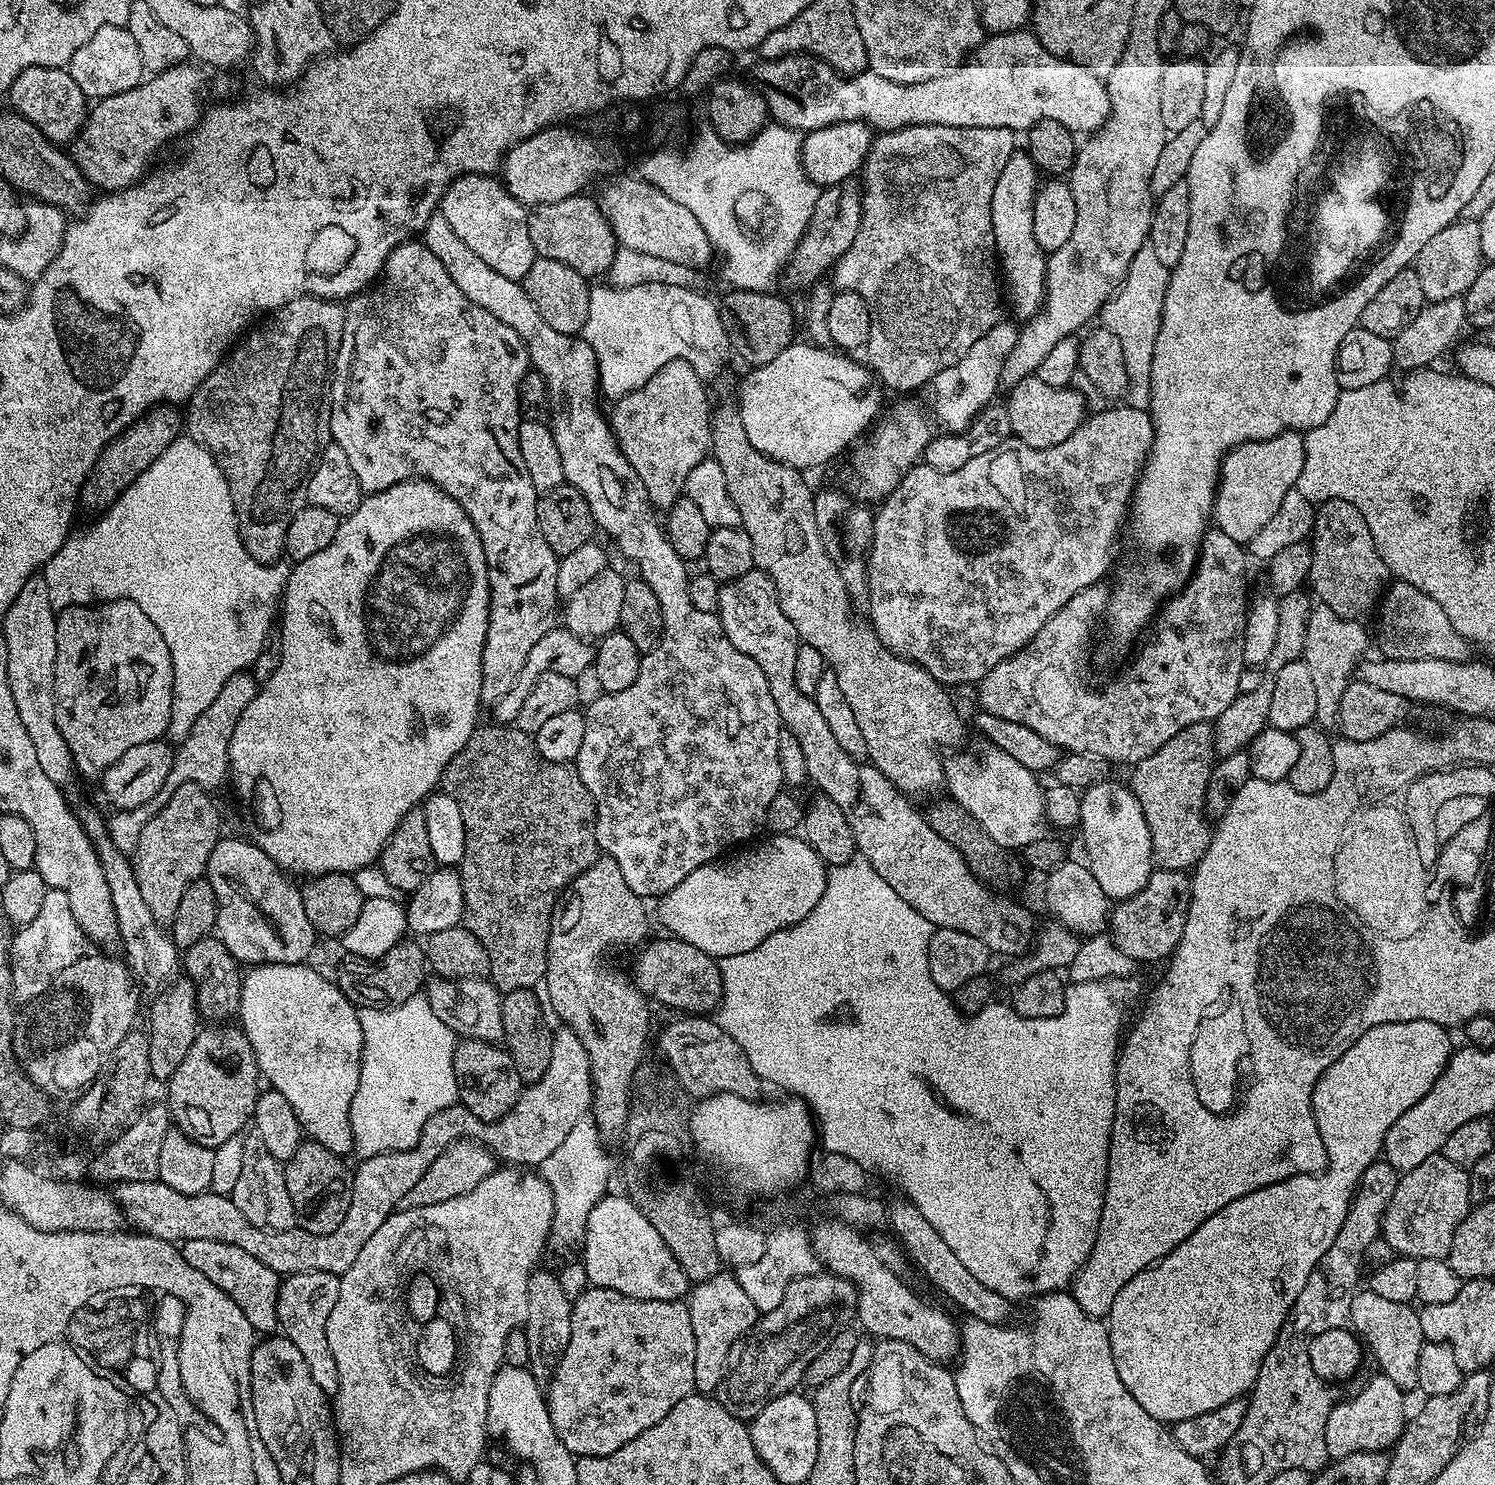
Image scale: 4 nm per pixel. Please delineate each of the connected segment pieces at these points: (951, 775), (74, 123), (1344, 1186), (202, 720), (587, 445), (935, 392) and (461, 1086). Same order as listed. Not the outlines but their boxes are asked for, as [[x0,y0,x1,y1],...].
[[944,747,1045,850],[6,66,86,146],[1106,1020,1454,1426],[107,671,259,854],[422,214,784,898],[926,322,1018,432],[454,1039,522,1122]]

